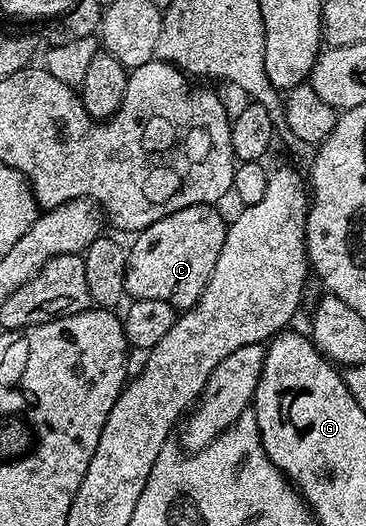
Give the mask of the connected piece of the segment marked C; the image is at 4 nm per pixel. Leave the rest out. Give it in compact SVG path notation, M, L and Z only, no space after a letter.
M192 205L183 207L183 211L175 211L159 223L151 223L151 227L142 229L132 238L133 246L128 246L129 262L125 276L125 291L130 298L163 299L178 311L193 308L211 279L211 271L215 271L215 263L219 260L219 251L223 251L223 239L227 228L226 218L221 218L220 208L212 205Z

